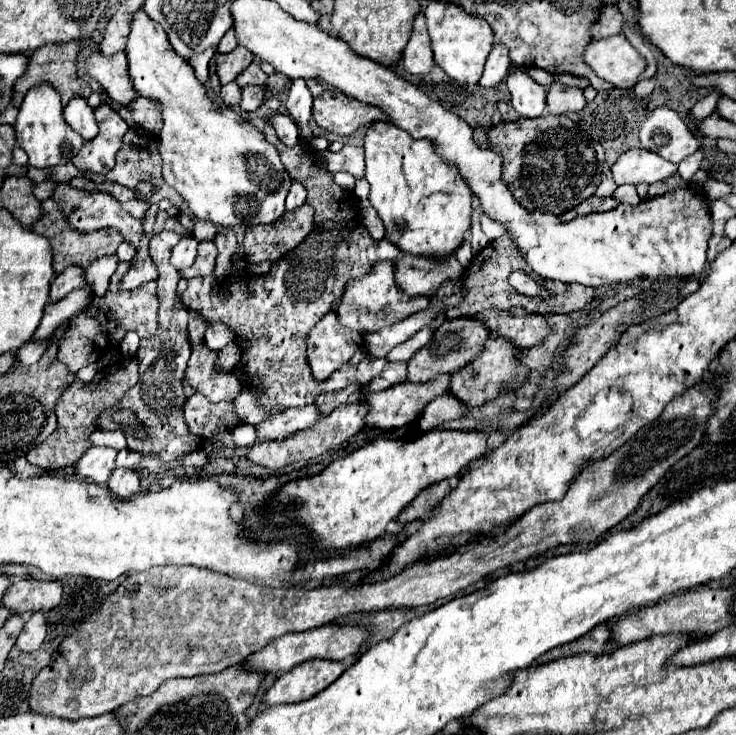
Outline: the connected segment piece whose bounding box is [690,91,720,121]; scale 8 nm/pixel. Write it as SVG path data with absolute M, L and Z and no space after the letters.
M714 91L714 93L710 93L708 97L700 99L700 101L692 107L690 117L692 117L694 121L704 121L708 115L712 115L712 113L714 113L714 109L716 109L716 101L718 101L718 99L720 99L718 91Z

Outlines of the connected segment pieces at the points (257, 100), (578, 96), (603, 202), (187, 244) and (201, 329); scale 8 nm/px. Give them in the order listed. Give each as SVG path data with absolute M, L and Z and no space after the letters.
M246 85L242 89L242 101L240 101L240 109L242 111L256 111L266 99L266 89L258 87L258 85Z
M552 83L546 103L550 115L568 115L568 113L578 113L586 105L586 99L582 91L576 87Z
M590 197L590 199L586 199L584 203L580 203L576 209L572 209L572 211L568 211L568 213L564 213L562 215L562 219L574 219L576 215L588 215L590 213L596 213L596 211L610 211L610 209L614 209L614 207L618 207L620 203L614 199L614 197Z
M186 237L186 239L180 239L178 245L172 249L172 257L170 257L170 263L180 271L180 269L186 269L194 263L196 259L196 247L198 247L198 241L194 237Z
M188 311L189 323L188 334L192 344L199 344L204 339L204 334L207 328L207 322L202 319L200 313L196 311Z

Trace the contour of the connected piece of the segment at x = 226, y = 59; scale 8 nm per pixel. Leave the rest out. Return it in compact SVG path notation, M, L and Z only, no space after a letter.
M236 47L226 55L220 53L216 59L216 71L222 85L234 81L250 63L252 63L252 53L246 47Z

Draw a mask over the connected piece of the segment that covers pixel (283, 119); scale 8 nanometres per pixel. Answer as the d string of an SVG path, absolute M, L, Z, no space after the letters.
M272 115L270 121L274 123L278 137L282 139L282 143L286 143L286 147L294 147L298 143L298 133L296 133L296 125L288 115Z

